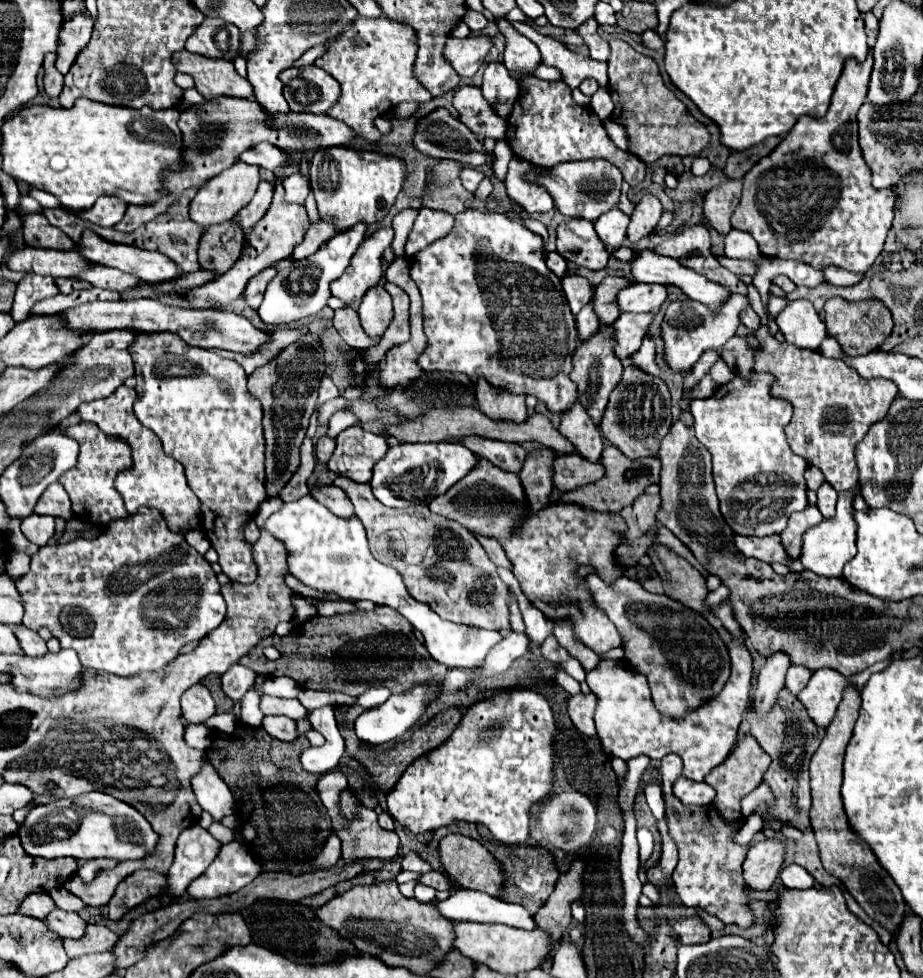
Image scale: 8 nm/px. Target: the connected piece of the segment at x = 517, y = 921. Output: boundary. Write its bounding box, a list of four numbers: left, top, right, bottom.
[431,890,537,930]

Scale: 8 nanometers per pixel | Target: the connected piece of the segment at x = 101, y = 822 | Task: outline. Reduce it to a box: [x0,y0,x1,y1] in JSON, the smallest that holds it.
[17,792,157,860]

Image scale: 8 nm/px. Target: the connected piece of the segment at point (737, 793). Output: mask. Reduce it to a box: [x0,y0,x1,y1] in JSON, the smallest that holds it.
[705,736,769,822]

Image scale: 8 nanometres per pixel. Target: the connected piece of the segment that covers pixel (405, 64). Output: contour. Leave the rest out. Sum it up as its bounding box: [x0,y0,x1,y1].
[313,16,431,144]

